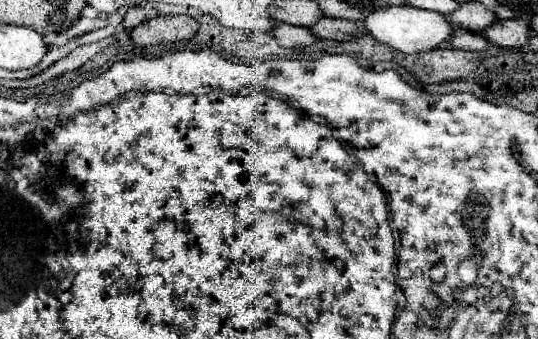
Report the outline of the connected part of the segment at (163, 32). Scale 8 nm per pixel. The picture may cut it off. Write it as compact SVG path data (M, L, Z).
M157 16L135 26L131 38L137 46L153 46L193 38L197 28L199 26L191 16Z

